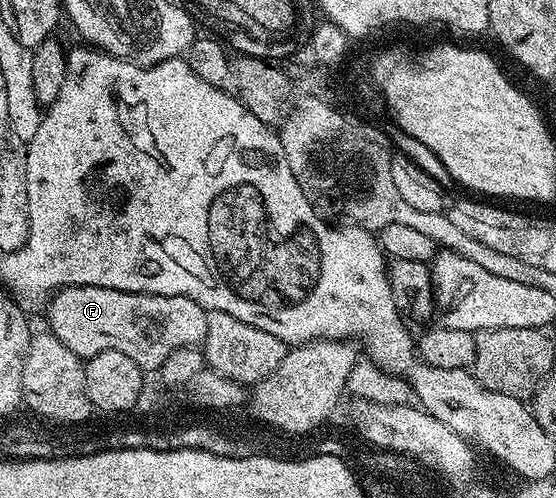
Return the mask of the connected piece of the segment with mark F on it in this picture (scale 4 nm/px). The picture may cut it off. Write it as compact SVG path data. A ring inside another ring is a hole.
M64 287L54 292L53 298L45 308L46 326L51 334L73 349L78 359L92 359L97 353L120 351L125 353L145 373L158 372L159 366L173 353L182 347L199 347L205 337L207 328L207 311L184 295L146 295L132 291L118 291L104 287Z

